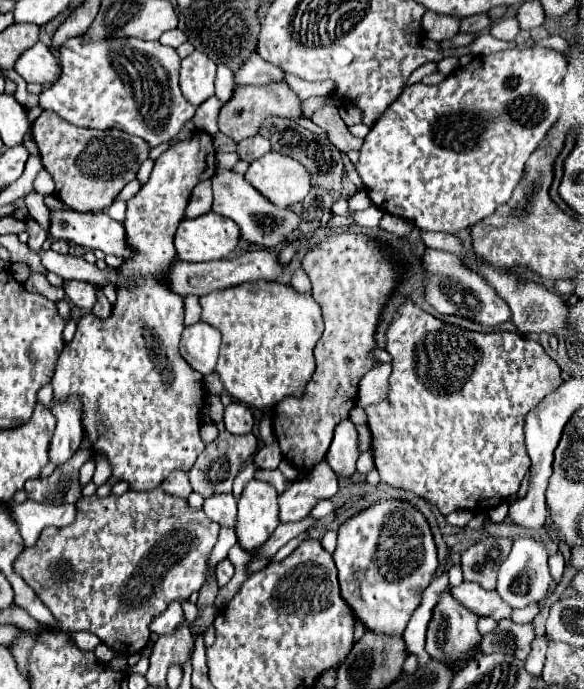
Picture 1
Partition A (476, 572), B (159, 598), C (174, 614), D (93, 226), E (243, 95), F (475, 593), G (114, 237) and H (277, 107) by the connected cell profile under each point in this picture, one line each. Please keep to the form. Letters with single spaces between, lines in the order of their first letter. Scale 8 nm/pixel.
A
B
C
D G
E H
F

